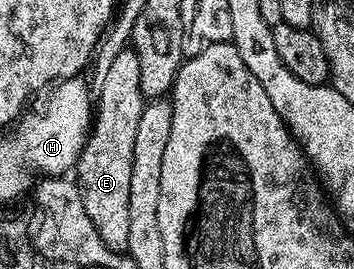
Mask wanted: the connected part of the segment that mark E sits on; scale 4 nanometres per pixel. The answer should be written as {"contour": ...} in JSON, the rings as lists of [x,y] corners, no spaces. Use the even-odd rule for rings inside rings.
{"contour":[[[123,49],[98,84],[99,101],[97,97],[93,105],[91,131],[87,134],[73,177],[78,182],[85,212],[101,235],[101,242],[117,253],[126,253],[129,247],[129,175],[133,172],[133,139],[137,135],[137,119],[141,119],[145,104],[135,50]]]}

